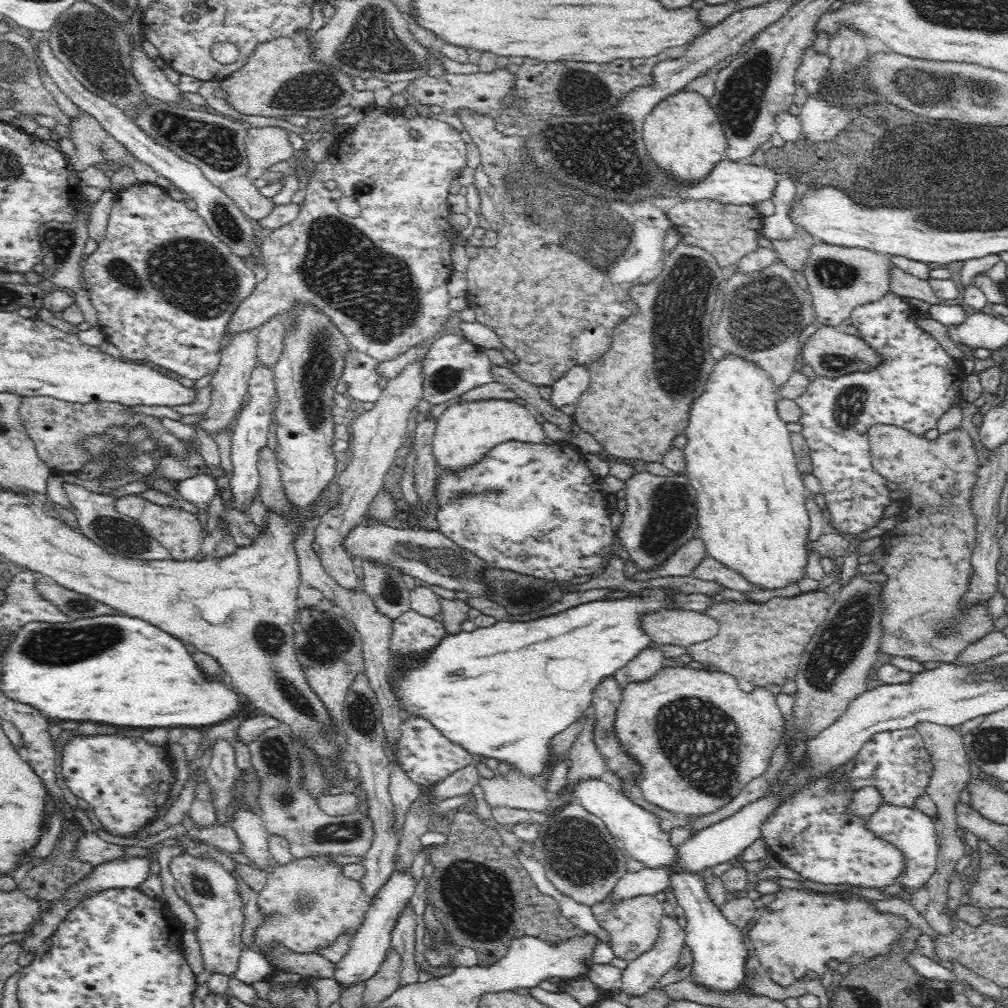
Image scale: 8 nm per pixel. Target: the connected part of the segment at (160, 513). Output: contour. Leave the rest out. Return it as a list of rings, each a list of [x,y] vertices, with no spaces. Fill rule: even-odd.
[[[124,494],[118,496],[114,500],[115,510],[120,513],[130,516],[136,520],[140,525],[144,526],[150,536],[170,552],[170,555],[175,560],[193,560],[201,556],[200,542],[202,541],[204,531],[203,525],[199,523],[199,516],[190,514],[187,510],[182,510],[178,507],[176,502],[171,506],[164,506],[164,504],[156,504],[150,502],[146,498],[142,498],[140,494]]]

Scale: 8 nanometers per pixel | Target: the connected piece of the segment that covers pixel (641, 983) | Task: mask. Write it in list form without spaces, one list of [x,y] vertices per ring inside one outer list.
[[[664,914],[662,918],[660,918],[660,922],[658,922],[658,932],[654,934],[652,942],[650,942],[644,950],[636,952],[636,955],[632,959],[624,959],[628,962],[626,962],[626,966],[620,970],[619,986],[614,990],[620,990],[620,994],[626,994],[627,996],[641,996],[649,989],[655,988],[661,976],[669,968],[677,965],[680,945],[684,940],[685,936],[681,921]]]

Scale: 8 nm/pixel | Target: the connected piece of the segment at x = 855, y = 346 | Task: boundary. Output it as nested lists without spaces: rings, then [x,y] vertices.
[[[826,325],[820,326],[814,334],[806,338],[800,348],[800,354],[815,373],[823,373],[824,376],[842,376],[848,372],[868,371],[880,366],[883,361],[883,353],[864,337],[848,334],[842,327]]]

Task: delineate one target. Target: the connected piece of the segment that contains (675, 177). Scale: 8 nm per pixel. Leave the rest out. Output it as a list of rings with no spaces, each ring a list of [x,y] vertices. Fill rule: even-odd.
[[[680,90],[662,98],[660,102],[656,102],[648,110],[648,116],[644,118],[640,128],[642,128],[642,132],[640,132],[641,143],[644,144],[646,156],[656,164],[656,170],[660,171],[660,175],[664,175],[665,184],[669,186],[667,190],[676,187],[696,188],[718,160],[726,159],[724,150],[727,145],[718,118],[714,115],[709,101],[693,91]]]

